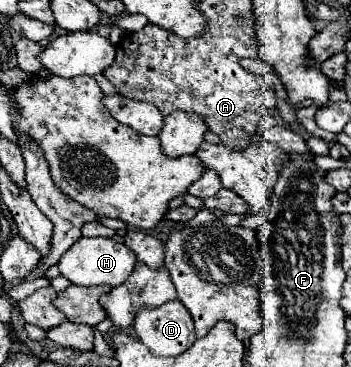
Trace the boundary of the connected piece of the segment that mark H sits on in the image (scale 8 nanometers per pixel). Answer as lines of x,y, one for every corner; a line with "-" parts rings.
80,238
72,244
68,252
62,254
58,268
64,278
78,286
120,286
134,270
136,256
124,244
118,244
112,238

